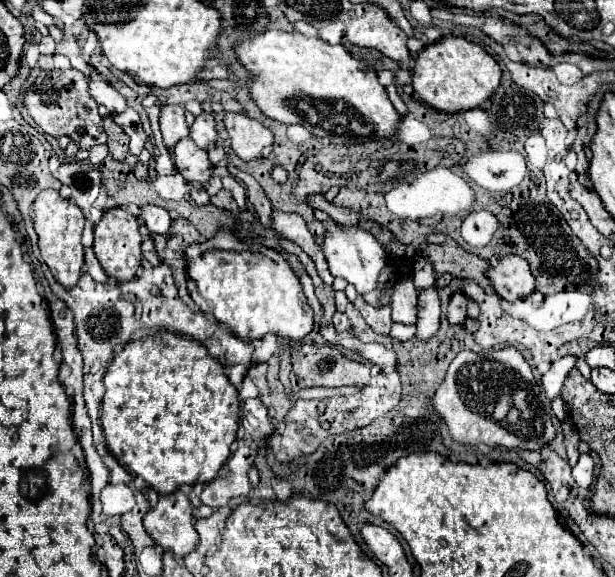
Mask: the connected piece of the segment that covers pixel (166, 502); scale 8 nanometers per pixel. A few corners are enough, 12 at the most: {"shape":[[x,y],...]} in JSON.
{"shape":[[180,489],[144,515],[156,545],[178,559],[198,543],[192,505]]}

